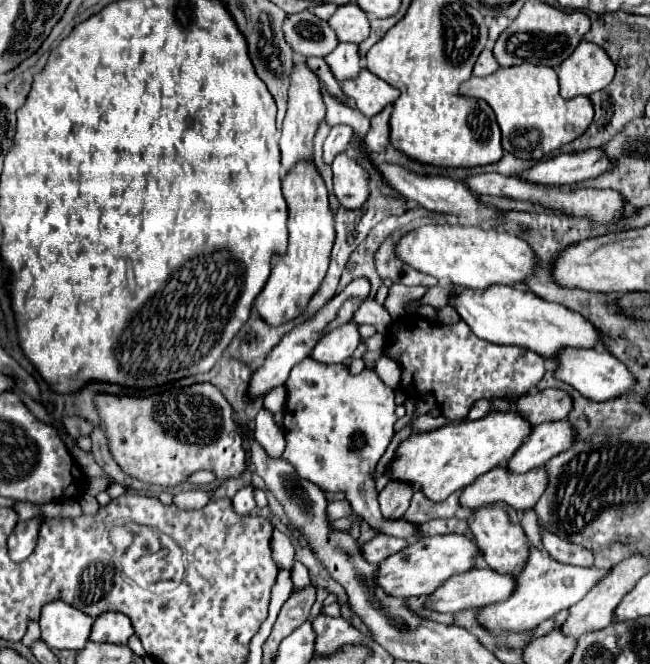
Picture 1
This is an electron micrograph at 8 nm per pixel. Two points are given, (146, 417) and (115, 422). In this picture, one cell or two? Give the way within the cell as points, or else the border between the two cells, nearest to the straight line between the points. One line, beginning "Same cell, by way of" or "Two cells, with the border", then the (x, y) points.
Same cell, by way of (130, 409)

